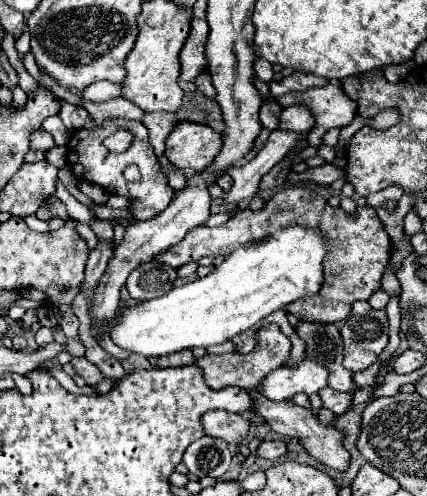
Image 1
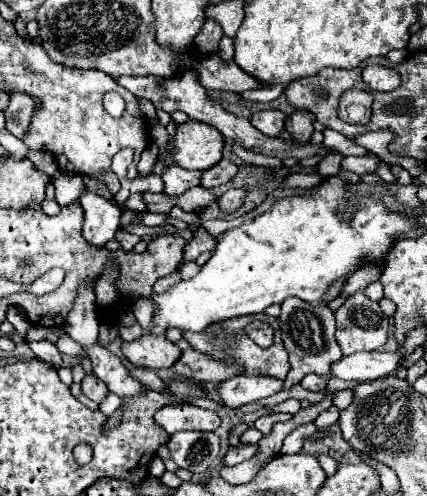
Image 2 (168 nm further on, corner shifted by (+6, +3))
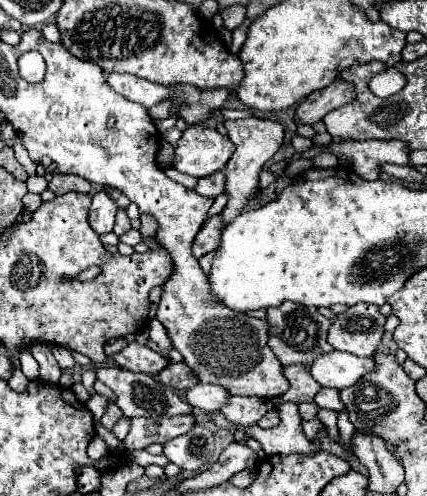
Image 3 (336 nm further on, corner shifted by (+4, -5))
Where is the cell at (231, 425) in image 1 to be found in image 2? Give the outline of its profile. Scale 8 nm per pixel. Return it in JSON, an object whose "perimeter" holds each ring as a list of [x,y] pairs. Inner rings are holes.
{"perimeter":[[[170,404],[154,414],[154,422],[160,424],[166,434],[174,434],[180,430],[216,430],[220,426],[220,418],[212,410],[204,410],[192,404]]]}

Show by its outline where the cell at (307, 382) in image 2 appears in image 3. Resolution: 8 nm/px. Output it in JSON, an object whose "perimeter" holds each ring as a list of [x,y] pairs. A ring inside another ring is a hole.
{"perimeter":[[[300,364],[286,366],[284,368],[284,376],[290,382],[290,390],[286,394],[282,394],[280,398],[274,400],[276,406],[280,402],[286,402],[286,400],[296,402],[296,404],[300,404],[300,402],[312,402],[314,396],[318,394],[318,390],[320,390],[320,384],[312,378],[312,374],[308,372],[306,366],[300,366]]]}

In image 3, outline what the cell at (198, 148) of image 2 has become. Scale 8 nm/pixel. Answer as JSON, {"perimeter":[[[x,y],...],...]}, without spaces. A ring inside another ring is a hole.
{"perimeter":[[[190,126],[174,150],[174,168],[194,178],[204,178],[224,170],[232,154],[234,144],[230,138],[208,126]]]}

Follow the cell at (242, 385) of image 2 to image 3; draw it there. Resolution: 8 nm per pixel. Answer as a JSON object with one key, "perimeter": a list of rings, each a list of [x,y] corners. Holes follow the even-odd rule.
{"perimeter":[[[196,384],[186,392],[186,400],[190,406],[212,410],[212,412],[218,412],[220,408],[224,408],[230,396],[232,394],[226,388],[220,388],[216,384]]]}

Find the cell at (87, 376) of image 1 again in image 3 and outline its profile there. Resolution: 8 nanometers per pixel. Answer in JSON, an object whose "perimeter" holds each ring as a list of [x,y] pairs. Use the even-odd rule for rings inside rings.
{"perimeter":[[[108,402],[108,406],[106,406],[106,412],[104,412],[104,416],[102,416],[102,426],[104,428],[108,428],[108,430],[112,430],[112,426],[118,422],[122,418],[122,412],[120,412],[120,408],[114,404],[114,402]]]}

